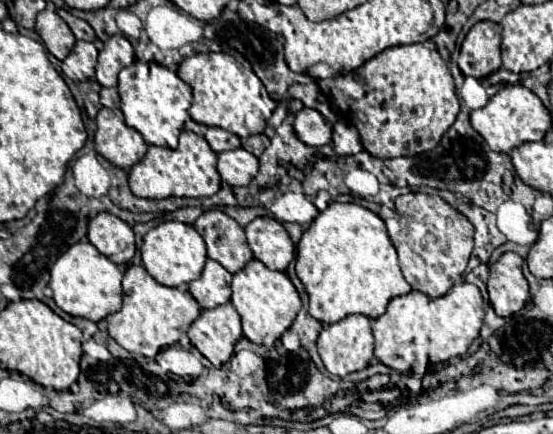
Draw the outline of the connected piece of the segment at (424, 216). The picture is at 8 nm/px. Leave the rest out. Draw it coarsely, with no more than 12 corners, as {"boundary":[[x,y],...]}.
{"boundary":[[398,196],[386,226],[414,290],[462,280],[474,226],[440,196]]}

